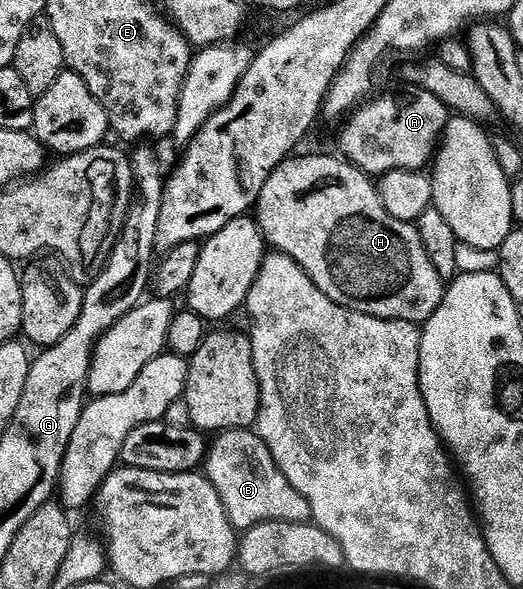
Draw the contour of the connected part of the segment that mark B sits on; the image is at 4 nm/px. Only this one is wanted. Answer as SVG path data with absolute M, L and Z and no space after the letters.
M228 429L210 442L205 458L205 476L217 491L227 512L229 523L236 531L251 529L266 521L285 523L310 522L309 503L292 487L277 467L269 447L251 429Z

